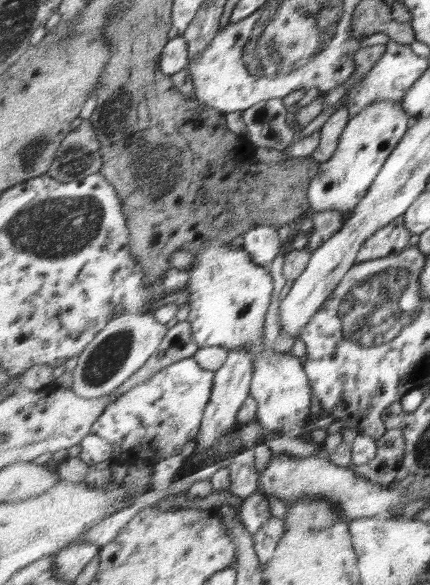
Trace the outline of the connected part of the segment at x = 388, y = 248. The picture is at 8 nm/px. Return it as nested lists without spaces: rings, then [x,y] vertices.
[[[405,216],[394,219],[390,225],[386,225],[384,229],[380,229],[378,233],[374,233],[364,247],[358,253],[356,264],[372,261],[372,259],[380,259],[382,257],[390,257],[390,255],[398,255],[402,251],[406,251],[410,246],[412,233],[405,226]]]

